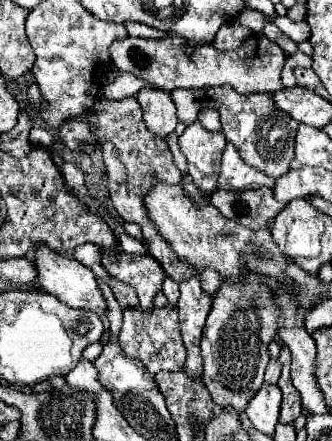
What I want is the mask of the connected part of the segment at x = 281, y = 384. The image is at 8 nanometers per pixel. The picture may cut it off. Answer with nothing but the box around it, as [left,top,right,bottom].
[278,346,300,424]

